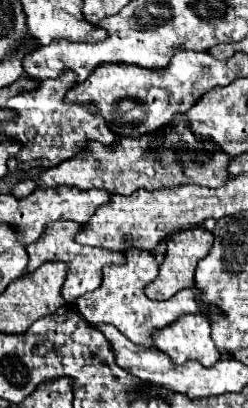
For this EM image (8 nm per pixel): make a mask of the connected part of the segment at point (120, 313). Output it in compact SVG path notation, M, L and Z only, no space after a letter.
M129 249L127 251L127 265L111 265L103 269L103 283L99 289L95 289L93 293L87 293L83 297L79 297L75 301L79 313L93 325L115 325L125 337L129 337L133 343L143 345L143 347L153 347L153 329L165 329L165 325L171 325L173 321L177 321L177 317L181 317L181 313L197 313L203 317L223 317L221 309L217 309L215 305L197 305L197 289L183 289L177 293L177 301L151 301L145 295L145 285L149 285L159 273L159 263L155 259L153 253L143 251L143 249Z

